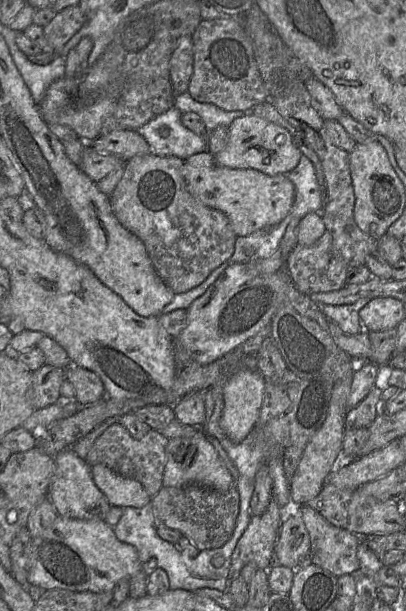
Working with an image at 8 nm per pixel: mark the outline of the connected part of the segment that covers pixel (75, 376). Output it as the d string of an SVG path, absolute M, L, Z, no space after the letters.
M70 365L67 368L66 380L74 386L75 398L81 407L95 404L105 397L106 390L103 381L91 370Z

